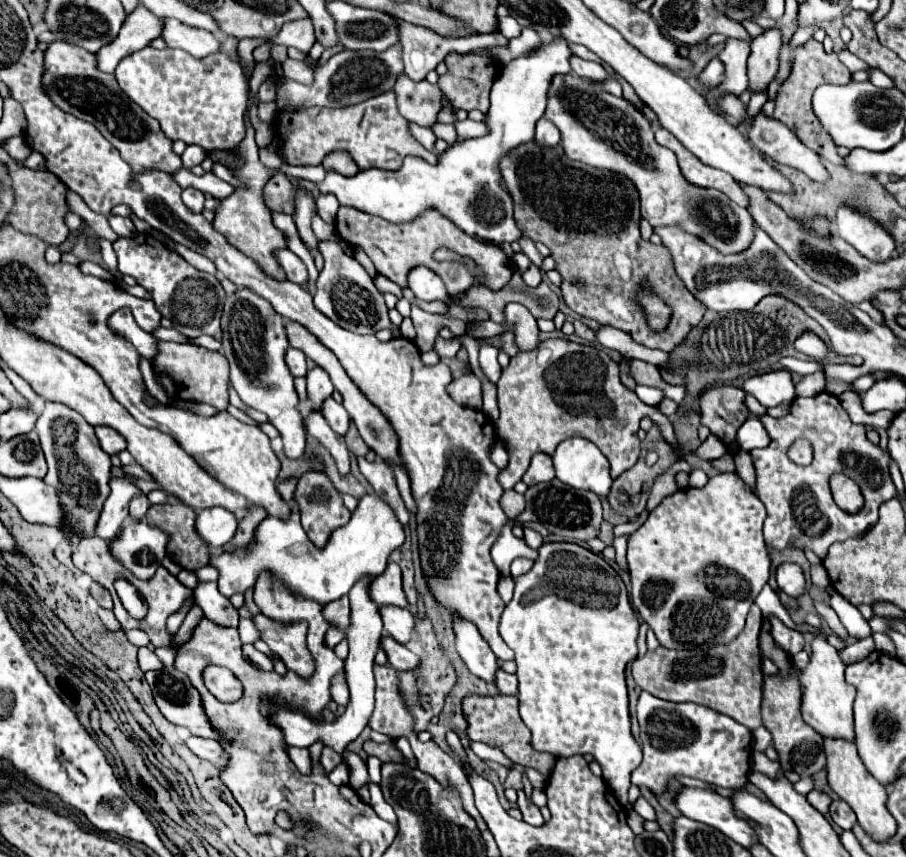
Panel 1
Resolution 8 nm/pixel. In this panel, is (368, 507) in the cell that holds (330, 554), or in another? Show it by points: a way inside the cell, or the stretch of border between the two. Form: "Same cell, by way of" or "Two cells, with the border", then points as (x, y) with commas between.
Same cell, by way of (359, 539)

